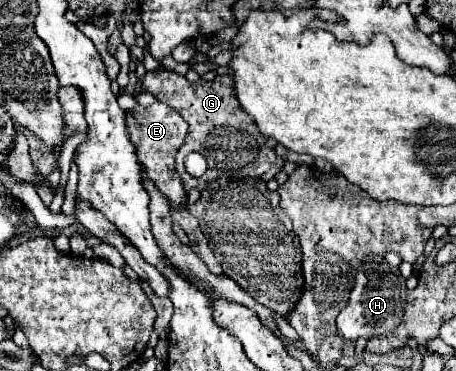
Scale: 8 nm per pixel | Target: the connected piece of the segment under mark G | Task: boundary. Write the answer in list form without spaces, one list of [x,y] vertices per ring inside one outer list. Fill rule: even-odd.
[[[157,67],[143,75],[141,89],[143,93],[151,93],[155,99],[177,109],[181,117],[189,123],[187,139],[177,153],[177,173],[181,175],[187,193],[191,189],[205,191],[221,175],[255,177],[267,183],[281,171],[283,159],[275,153],[277,141],[261,135],[253,119],[245,115],[245,111],[241,111],[233,95],[233,81],[229,75],[217,75],[213,81],[199,79],[197,83],[191,83],[183,75],[177,75],[167,67]],[[191,151],[197,151],[207,159],[207,171],[201,177],[191,177],[185,171],[183,161]]]

